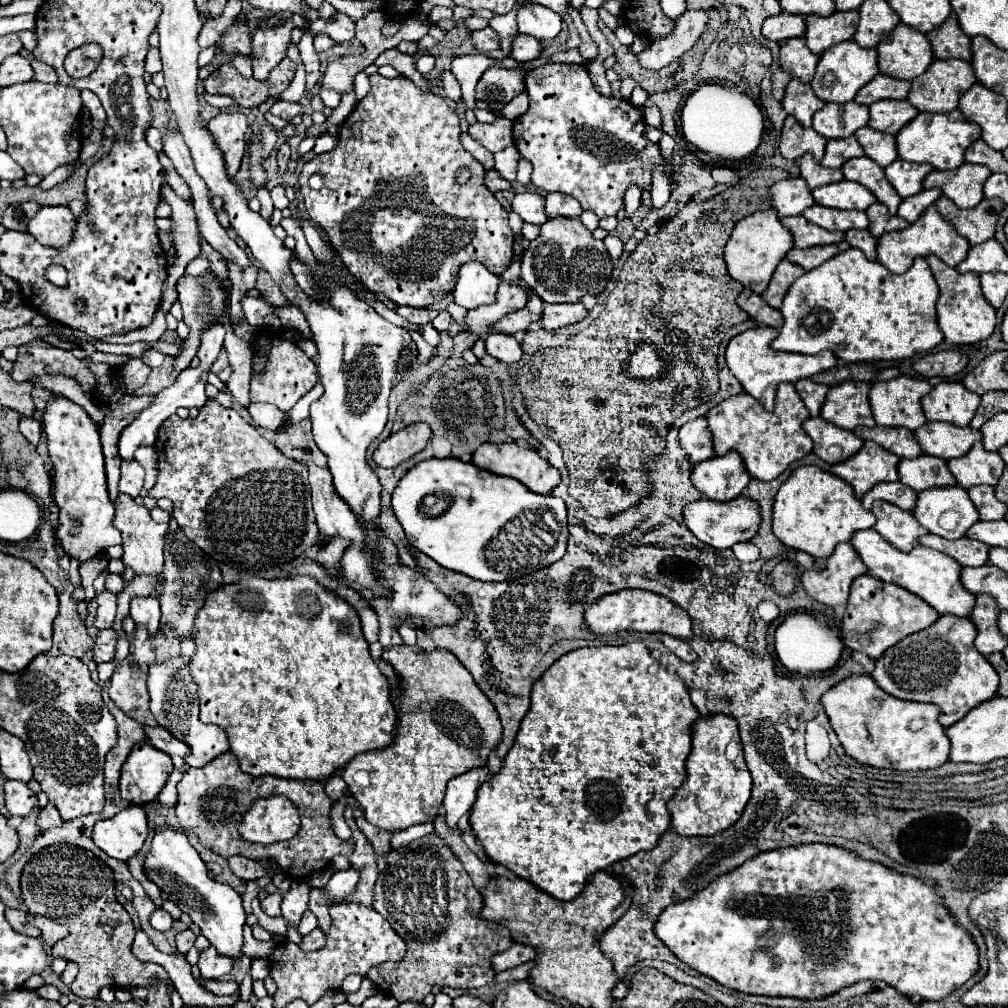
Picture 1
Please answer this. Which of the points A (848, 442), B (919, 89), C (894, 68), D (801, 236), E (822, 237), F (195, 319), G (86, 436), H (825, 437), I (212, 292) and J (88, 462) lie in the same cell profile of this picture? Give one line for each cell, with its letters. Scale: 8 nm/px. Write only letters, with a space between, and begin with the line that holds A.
A H
B
C
D E
F I
G J

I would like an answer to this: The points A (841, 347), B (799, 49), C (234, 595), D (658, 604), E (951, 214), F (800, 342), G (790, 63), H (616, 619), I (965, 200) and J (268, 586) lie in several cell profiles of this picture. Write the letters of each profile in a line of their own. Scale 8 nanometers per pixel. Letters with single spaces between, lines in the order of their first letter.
A F
B G
C J
D H
E
I

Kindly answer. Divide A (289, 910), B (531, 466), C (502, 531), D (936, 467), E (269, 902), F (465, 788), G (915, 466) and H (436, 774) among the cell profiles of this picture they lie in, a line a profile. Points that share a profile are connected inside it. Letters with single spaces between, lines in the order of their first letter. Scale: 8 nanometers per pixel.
A
B
C
D G
E
F
H

